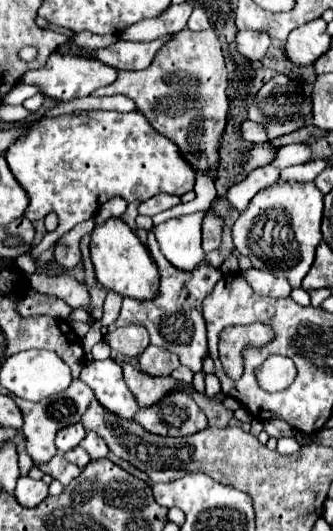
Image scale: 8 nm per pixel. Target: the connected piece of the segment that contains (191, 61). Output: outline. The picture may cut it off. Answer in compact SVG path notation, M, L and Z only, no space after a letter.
M211 27L205 31L183 29L175 33L161 47L161 51L157 51L147 69L119 71L111 85L95 91L95 97L117 93L131 97L145 119L179 147L183 159L195 171L207 171L213 181L217 179L219 139L225 129L229 99L225 59L221 53L221 43Z

